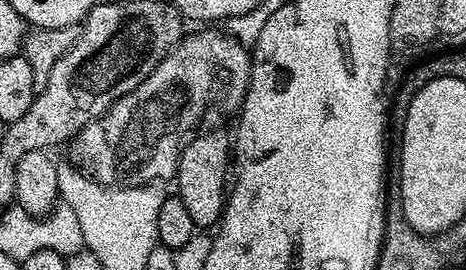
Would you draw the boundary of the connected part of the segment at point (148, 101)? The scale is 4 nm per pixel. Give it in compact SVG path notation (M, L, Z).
M205 27L202 33L186 32L182 39L168 55L151 71L133 92L120 97L107 112L74 136L70 144L72 160L89 176L101 185L110 187L133 188L135 186L153 185L176 178L177 164L181 158L187 138L198 128L201 116L212 105L221 109L240 110L245 92L249 86L249 73L253 70L251 53L246 46L239 44L228 32L216 33L216 28Z

